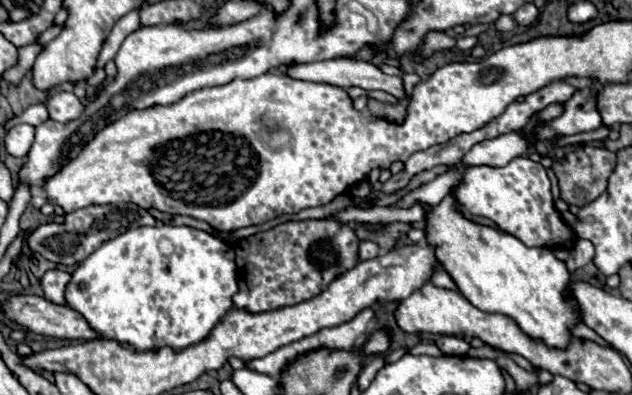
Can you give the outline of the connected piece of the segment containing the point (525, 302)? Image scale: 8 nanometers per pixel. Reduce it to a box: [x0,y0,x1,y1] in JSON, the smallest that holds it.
[425,189,579,347]

